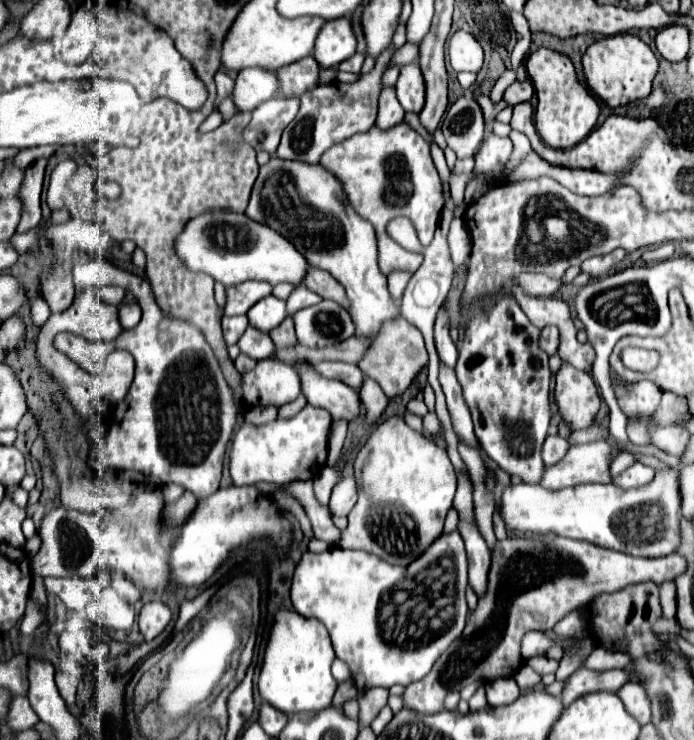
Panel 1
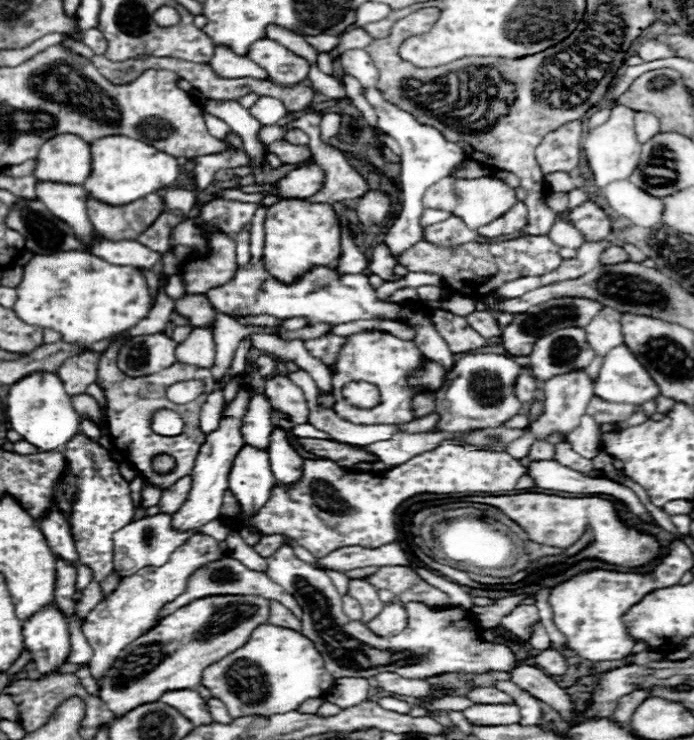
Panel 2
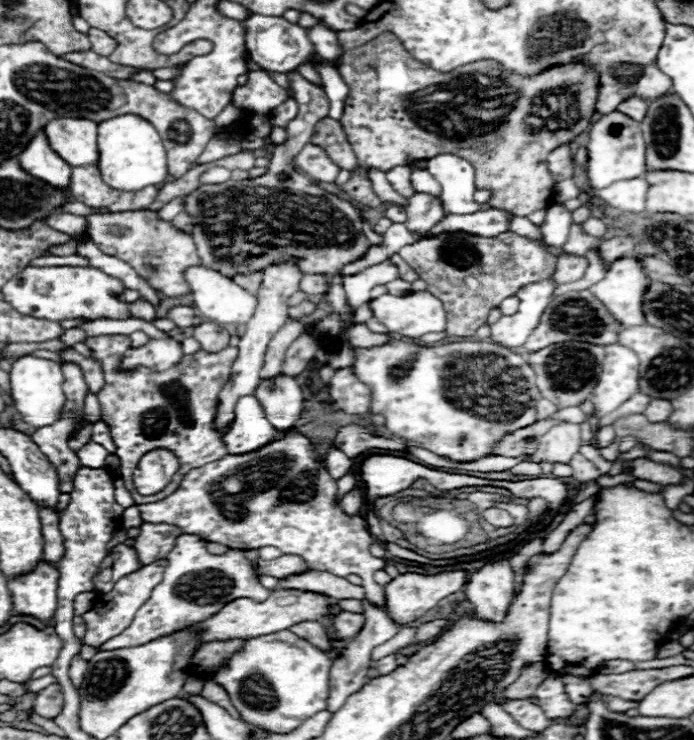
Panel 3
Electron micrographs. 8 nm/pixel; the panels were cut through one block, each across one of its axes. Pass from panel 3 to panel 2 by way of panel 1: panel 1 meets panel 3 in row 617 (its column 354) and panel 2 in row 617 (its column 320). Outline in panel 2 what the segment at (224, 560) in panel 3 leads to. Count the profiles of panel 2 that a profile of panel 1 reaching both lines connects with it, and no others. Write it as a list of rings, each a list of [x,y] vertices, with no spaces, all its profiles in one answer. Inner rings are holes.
[[[224,556],[224,558],[220,558],[220,560],[214,560],[214,562],[198,568],[198,570],[188,578],[186,590],[184,590],[176,600],[168,602],[168,604],[160,610],[158,618],[162,620],[162,618],[170,616],[172,612],[180,610],[182,606],[190,604],[192,600],[198,600],[198,598],[204,598],[204,596],[228,596],[228,594],[230,594],[230,596],[248,596],[248,594],[254,594],[254,596],[262,596],[262,598],[268,598],[268,600],[276,600],[276,602],[284,604],[286,608],[290,608],[298,618],[302,618],[300,606],[298,606],[298,602],[296,602],[296,598],[294,598],[292,594],[284,592],[284,588],[280,588],[278,584],[274,584],[272,580],[268,580],[268,576],[266,576],[264,572],[250,570],[250,568],[246,568],[242,562],[238,562],[236,558],[230,558],[230,556]]]

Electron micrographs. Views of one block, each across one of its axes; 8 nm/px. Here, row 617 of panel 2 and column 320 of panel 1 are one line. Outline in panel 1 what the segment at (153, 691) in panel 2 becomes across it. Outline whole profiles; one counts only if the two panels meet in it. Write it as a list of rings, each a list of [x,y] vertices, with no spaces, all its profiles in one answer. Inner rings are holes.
[[[272,158],[260,168],[246,216],[282,234],[296,246],[310,266],[330,272],[344,286],[356,336],[376,340],[382,324],[400,316],[400,302],[392,300],[386,276],[376,264],[374,228],[348,208],[340,182],[320,164],[310,166],[304,162]]]

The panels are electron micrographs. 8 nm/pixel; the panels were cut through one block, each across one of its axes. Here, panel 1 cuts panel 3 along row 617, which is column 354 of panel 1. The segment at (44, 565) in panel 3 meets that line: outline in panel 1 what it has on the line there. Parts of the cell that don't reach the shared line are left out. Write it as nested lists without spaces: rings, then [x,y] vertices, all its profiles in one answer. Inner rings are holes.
[[[350,16],[330,20],[328,24],[324,24],[320,36],[316,38],[314,58],[322,68],[336,68],[348,56],[354,56],[356,46],[358,42],[350,24]]]

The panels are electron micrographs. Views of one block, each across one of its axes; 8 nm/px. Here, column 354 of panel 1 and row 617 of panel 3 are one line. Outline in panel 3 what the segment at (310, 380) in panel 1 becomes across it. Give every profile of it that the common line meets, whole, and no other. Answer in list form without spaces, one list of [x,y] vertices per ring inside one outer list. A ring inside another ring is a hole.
[[[462,568],[450,570],[450,572],[438,572],[438,574],[416,574],[416,572],[398,574],[394,580],[390,580],[384,586],[388,616],[396,624],[412,622],[412,620],[420,618],[424,612],[432,610],[436,606],[436,602],[440,602],[442,598],[448,598],[450,594],[462,590],[462,586],[466,584],[466,578],[468,578],[468,572],[462,570]]]

